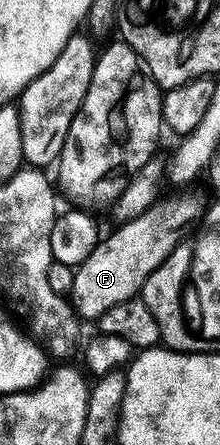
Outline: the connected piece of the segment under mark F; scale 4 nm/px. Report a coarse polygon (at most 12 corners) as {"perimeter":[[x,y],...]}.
{"perimeter":[[192,197],[117,224],[75,266],[70,297],[99,319],[133,300],[201,216]]}

